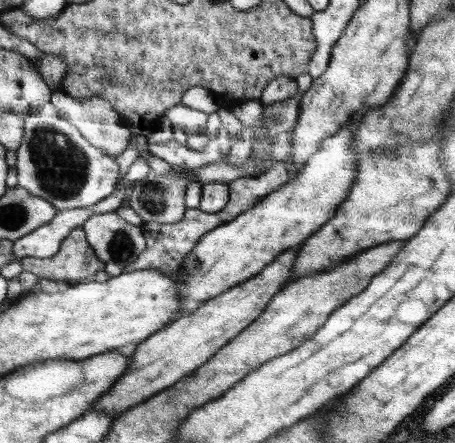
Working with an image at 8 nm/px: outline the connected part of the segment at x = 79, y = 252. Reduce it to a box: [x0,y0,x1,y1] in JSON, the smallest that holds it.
[21,226,105,284]

